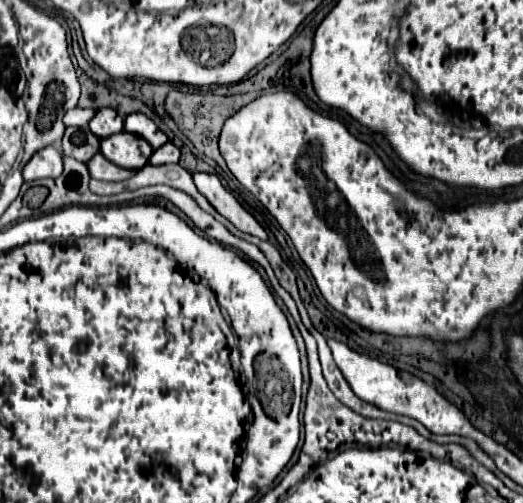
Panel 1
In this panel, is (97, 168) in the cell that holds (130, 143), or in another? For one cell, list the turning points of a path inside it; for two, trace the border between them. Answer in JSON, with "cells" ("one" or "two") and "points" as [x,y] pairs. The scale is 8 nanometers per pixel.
{"cells":"two","points":[[100,151],[107,160],[114,162],[117,166],[136,171]]}

